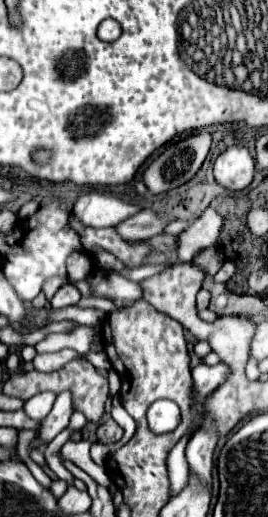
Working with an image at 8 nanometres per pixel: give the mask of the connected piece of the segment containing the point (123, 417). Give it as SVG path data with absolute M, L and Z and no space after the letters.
M122 406L112 408L112 418L116 418L116 422L122 426L124 430L122 438L126 438L126 442L128 442L128 440L134 436L134 432L136 432L136 422L134 422L134 418L132 418Z

